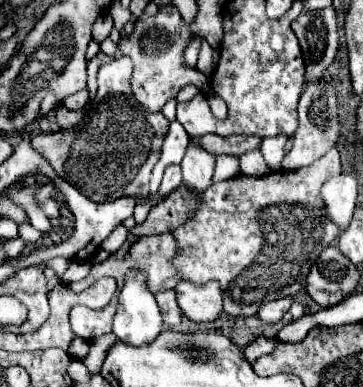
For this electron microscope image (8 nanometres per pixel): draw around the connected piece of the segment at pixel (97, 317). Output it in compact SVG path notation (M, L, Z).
M118 295L113 296L111 305L107 305L105 309L93 311L87 307L75 307L71 311L71 327L77 335L81 335L83 339L97 339L105 333L111 331L111 319L115 315L117 309Z

